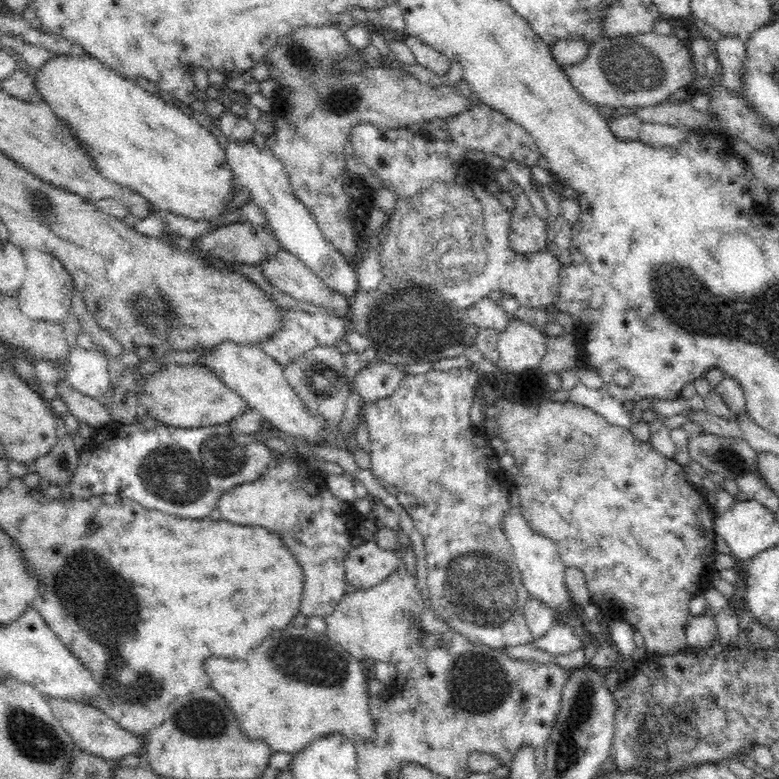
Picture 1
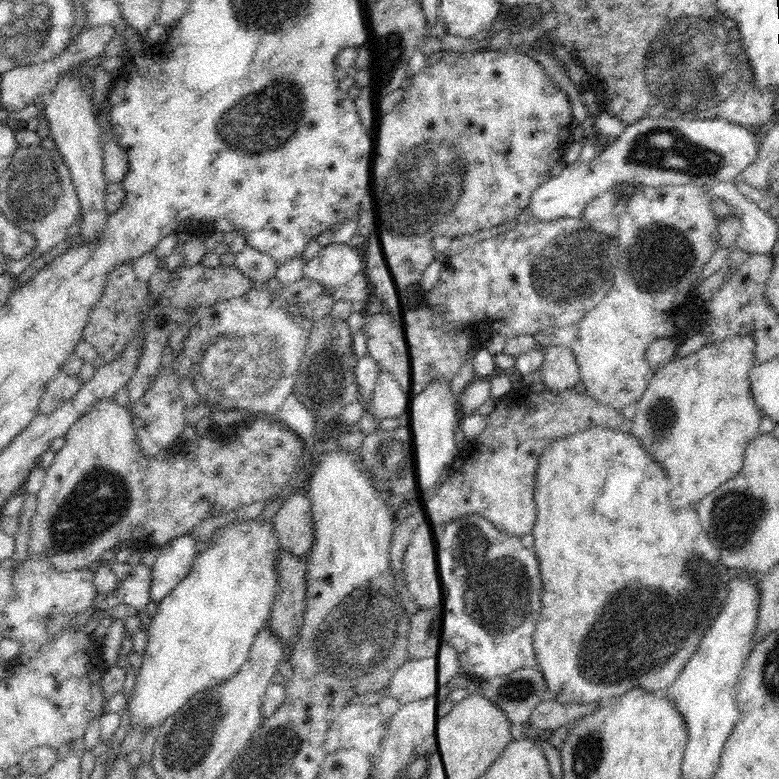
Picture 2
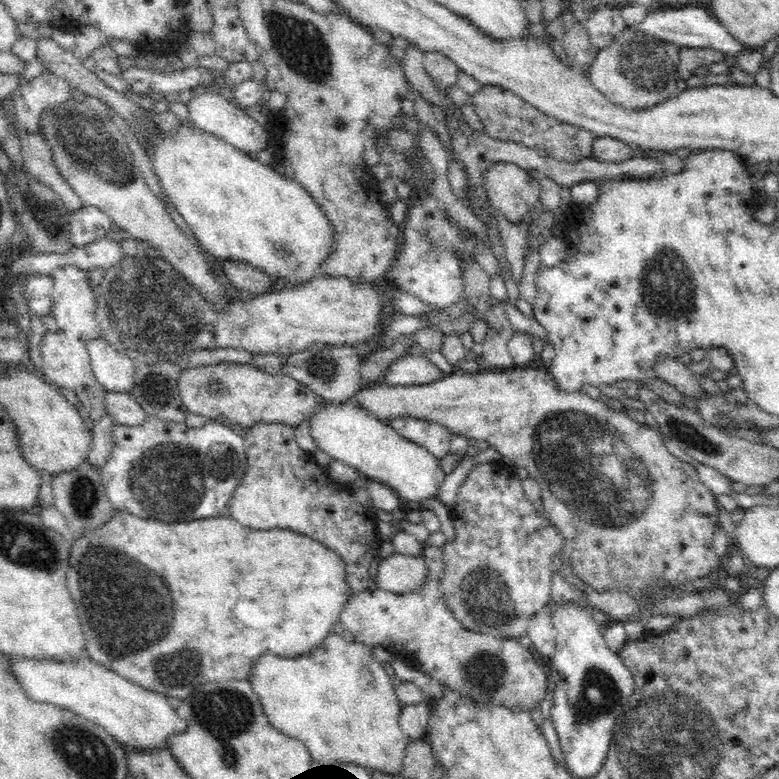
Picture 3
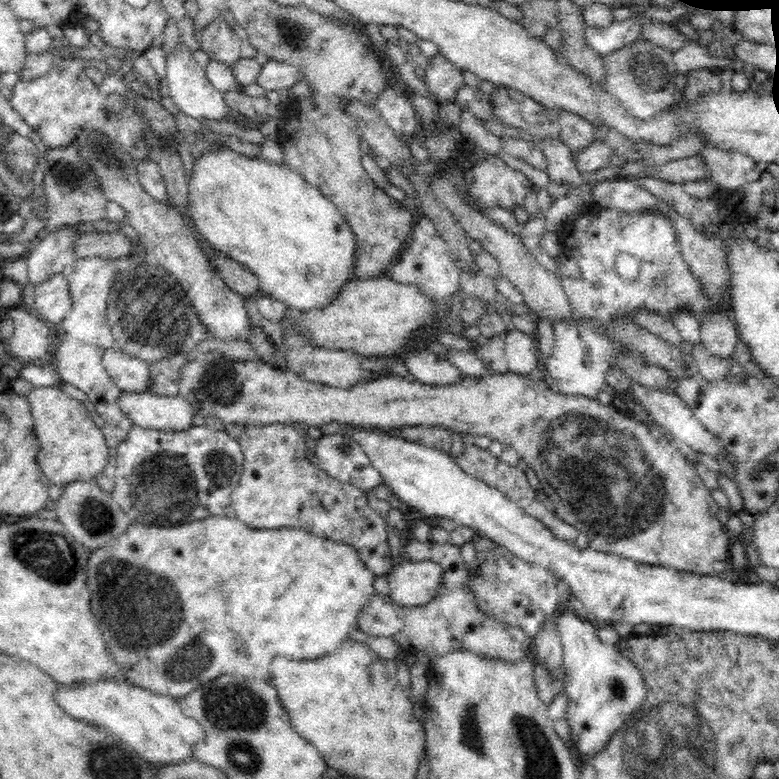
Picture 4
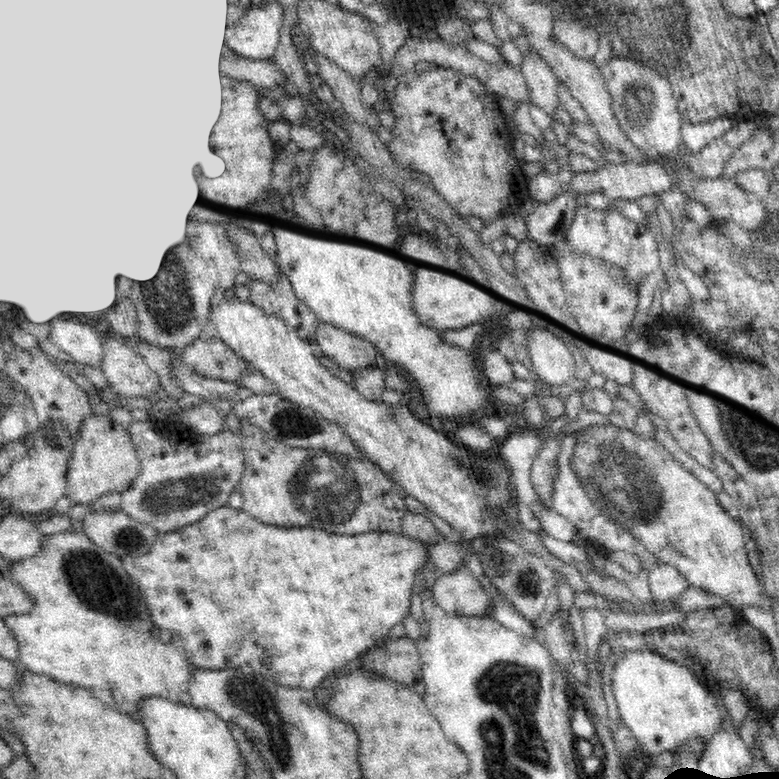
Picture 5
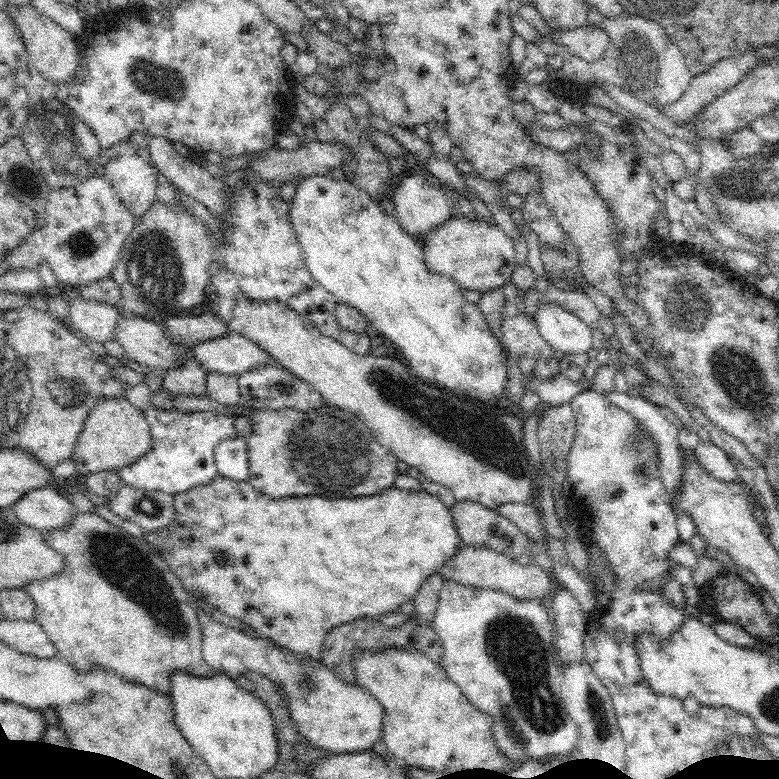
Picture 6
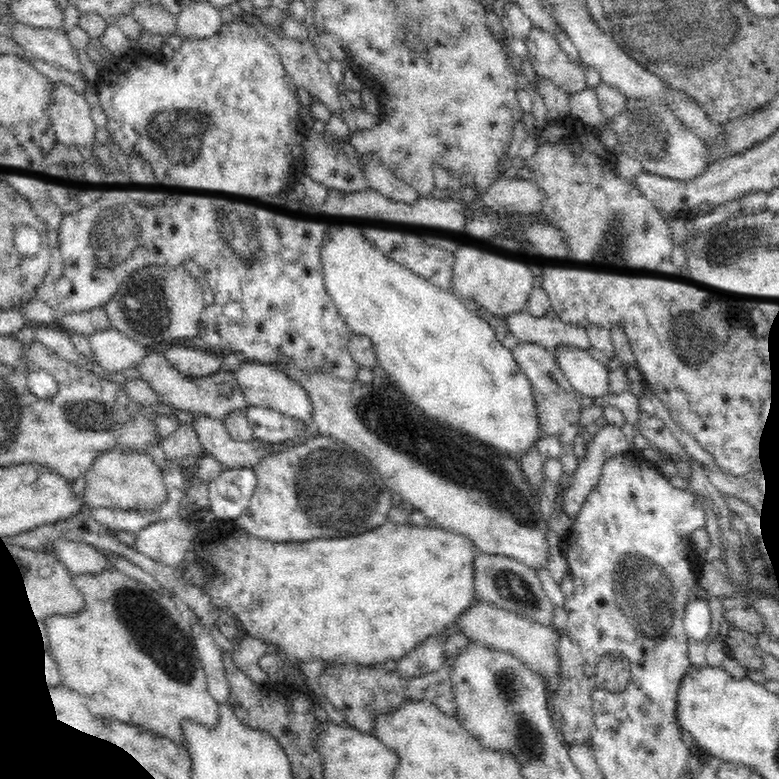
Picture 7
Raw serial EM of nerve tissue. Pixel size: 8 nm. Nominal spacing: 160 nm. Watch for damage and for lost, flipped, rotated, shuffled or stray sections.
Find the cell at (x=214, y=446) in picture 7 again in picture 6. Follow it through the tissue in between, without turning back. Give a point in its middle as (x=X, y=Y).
(x=188, y=378)

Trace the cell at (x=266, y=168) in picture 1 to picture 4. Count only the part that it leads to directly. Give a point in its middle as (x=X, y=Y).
(x=189, y=88)

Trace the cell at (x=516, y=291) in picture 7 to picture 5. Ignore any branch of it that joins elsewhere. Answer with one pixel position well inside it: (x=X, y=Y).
(x=451, y=294)

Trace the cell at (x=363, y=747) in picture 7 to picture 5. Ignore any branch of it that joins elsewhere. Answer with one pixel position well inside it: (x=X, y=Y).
(x=311, y=753)

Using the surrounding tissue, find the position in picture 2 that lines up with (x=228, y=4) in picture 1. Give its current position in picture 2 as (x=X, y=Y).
(x=35, y=605)

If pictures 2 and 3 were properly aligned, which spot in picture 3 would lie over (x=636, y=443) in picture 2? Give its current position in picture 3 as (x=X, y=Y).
(x=300, y=632)

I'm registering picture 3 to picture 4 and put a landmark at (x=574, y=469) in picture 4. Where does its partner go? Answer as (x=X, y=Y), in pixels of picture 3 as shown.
(x=574, y=469)

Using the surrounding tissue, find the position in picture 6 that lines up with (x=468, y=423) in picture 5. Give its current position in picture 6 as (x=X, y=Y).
(x=465, y=385)

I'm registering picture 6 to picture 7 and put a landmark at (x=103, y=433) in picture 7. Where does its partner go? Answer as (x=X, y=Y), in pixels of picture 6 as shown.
(x=102, y=401)

